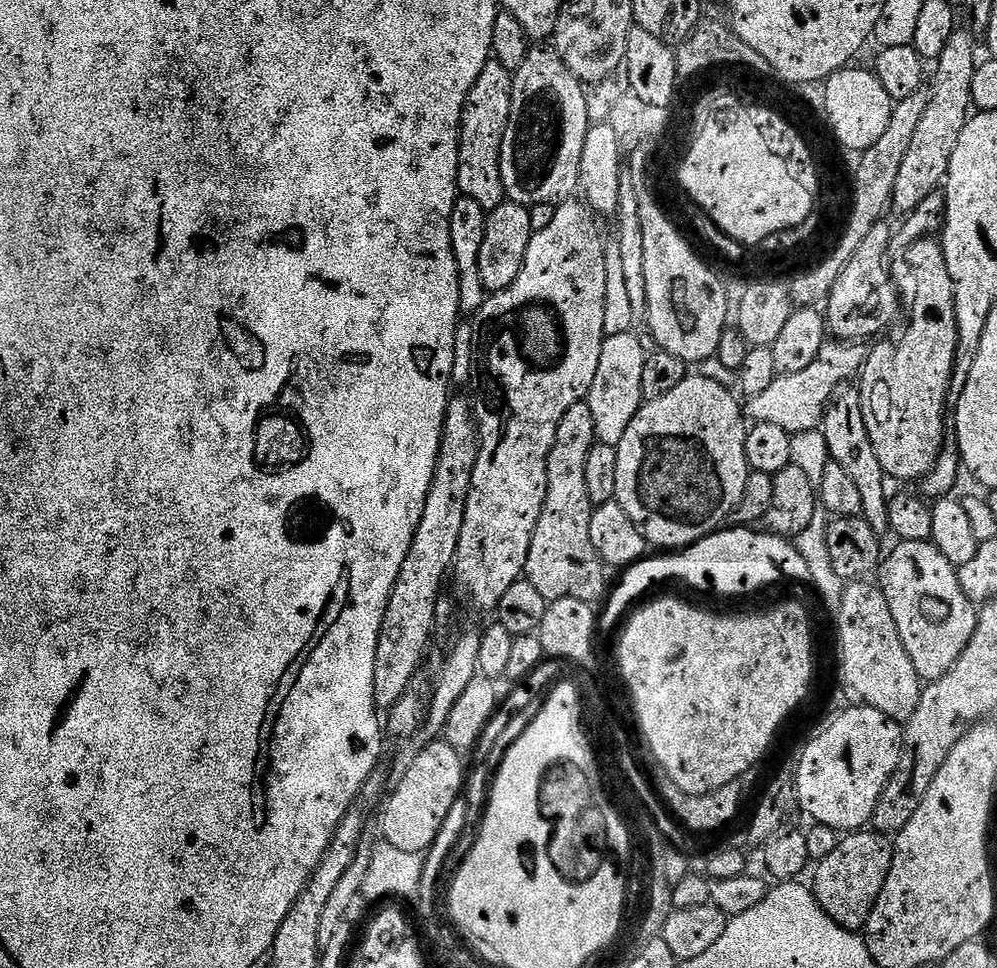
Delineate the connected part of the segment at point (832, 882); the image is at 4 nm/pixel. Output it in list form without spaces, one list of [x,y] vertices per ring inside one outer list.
[[[861,830],[845,835],[838,846],[834,846],[834,854],[815,865],[816,877],[810,885],[817,906],[825,916],[839,928],[847,932],[859,933],[868,927],[868,919],[874,910],[874,902],[878,902],[878,894],[882,894],[882,886],[886,886],[886,878],[892,865],[893,845],[875,830]]]

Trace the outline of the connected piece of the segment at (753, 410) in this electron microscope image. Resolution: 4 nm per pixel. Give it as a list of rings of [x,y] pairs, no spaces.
[[[826,342],[818,358],[814,358],[814,362],[806,366],[806,370],[798,370],[798,374],[777,375],[762,394],[749,399],[746,404],[747,419],[756,424],[780,427],[789,434],[819,429],[824,422],[824,411],[832,403],[836,393],[851,381],[848,380],[851,376],[860,376],[868,354],[869,349],[860,344]]]

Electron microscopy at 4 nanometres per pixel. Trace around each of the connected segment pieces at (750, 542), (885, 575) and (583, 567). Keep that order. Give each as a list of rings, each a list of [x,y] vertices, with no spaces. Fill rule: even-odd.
[[[728,526],[720,530],[720,540],[711,540],[708,535],[697,540],[692,556],[684,556],[680,551],[680,560],[671,560],[668,554],[656,554],[651,559],[656,564],[657,586],[667,580],[681,580],[700,592],[713,592],[716,596],[748,596],[778,583],[783,576],[788,580],[809,579],[807,564],[795,543],[764,530],[756,530],[753,536],[740,536],[740,527]]]
[[[902,540],[895,546],[897,548],[889,556],[887,553],[883,557],[878,569],[878,587],[886,598],[886,606],[890,608],[898,638],[913,663],[914,670],[921,681],[931,682],[951,670],[954,662],[958,662],[962,650],[966,650],[970,638],[974,638],[978,608],[966,598],[957,569],[946,558],[942,558],[935,544]]]
[[[581,402],[570,406],[556,427],[554,444],[546,462],[546,482],[544,486],[544,501],[538,514],[538,522],[532,531],[528,553],[524,556],[523,579],[538,590],[547,602],[558,599],[580,599],[591,605],[604,592],[605,569],[599,559],[594,558],[591,544],[588,541],[588,519],[590,515],[590,497],[584,486],[584,466],[588,454],[594,447],[592,419],[588,413],[587,403]]]

